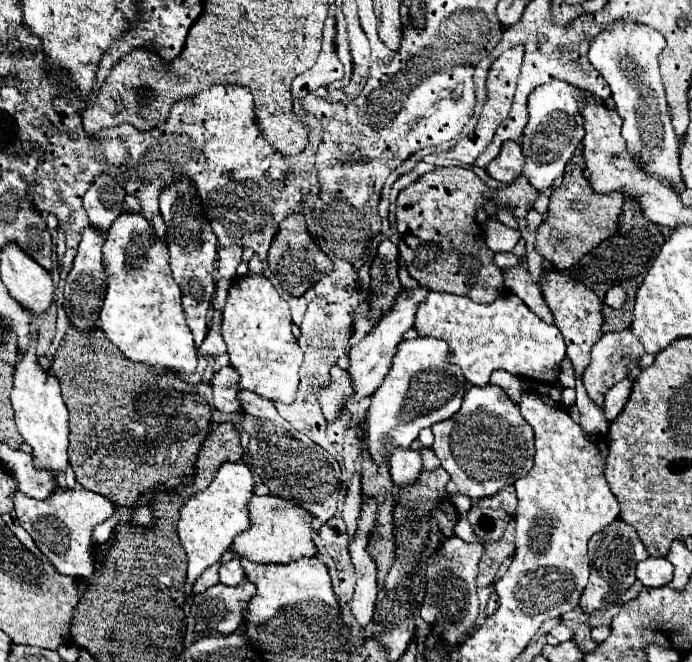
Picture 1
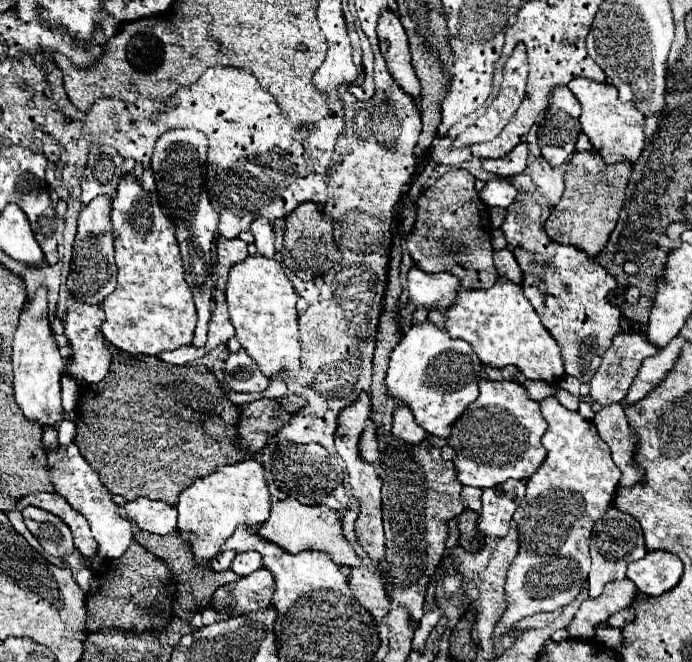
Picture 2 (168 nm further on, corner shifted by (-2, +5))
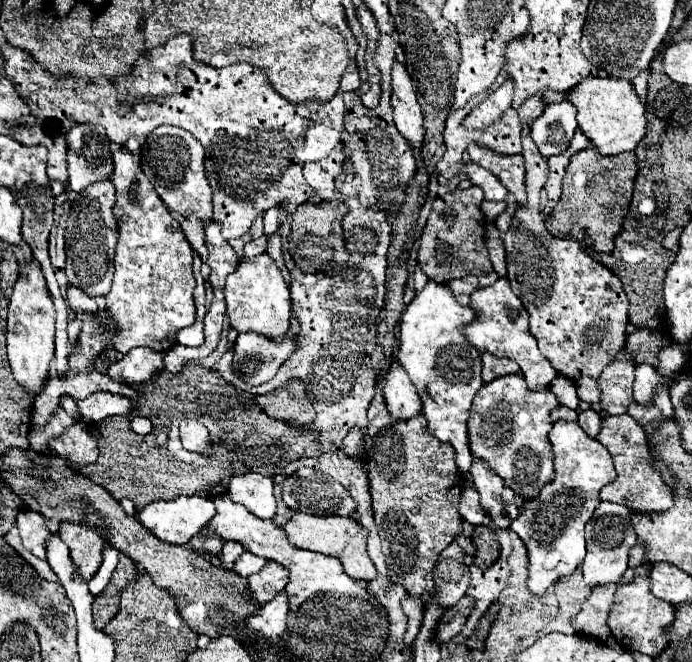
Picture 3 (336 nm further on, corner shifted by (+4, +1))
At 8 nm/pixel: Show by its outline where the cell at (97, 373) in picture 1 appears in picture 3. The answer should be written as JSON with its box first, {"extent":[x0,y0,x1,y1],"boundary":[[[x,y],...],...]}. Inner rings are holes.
{"extent":[80,365,322,509],"boundary":[[[186,365],[186,369],[182,369],[182,373],[174,375],[170,371],[164,371],[164,373],[160,373],[160,377],[154,377],[154,381],[150,381],[146,385],[134,385],[132,389],[142,393],[138,399],[134,399],[134,403],[136,403],[134,417],[150,419],[154,425],[154,431],[150,435],[134,433],[130,429],[128,417],[108,417],[102,423],[88,425],[88,431],[98,441],[100,457],[92,465],[82,465],[80,473],[84,477],[88,477],[90,481],[94,481],[96,485],[104,487],[110,495],[114,495],[114,499],[122,499],[122,497],[132,499],[138,505],[138,509],[142,509],[144,505],[148,505],[152,501],[178,499],[182,495],[200,495],[206,499],[216,499],[218,495],[224,495],[228,491],[230,477],[244,475],[250,471],[272,477],[272,475],[284,473],[284,467],[290,461],[296,461],[302,457],[318,457],[322,453],[320,439],[318,439],[320,433],[316,433],[310,427],[296,427],[288,421],[268,417],[256,405],[256,401],[250,393],[244,393],[244,391],[238,393],[238,389],[234,385],[226,383],[218,371],[198,367],[198,365]],[[188,417],[196,417],[206,427],[210,427],[210,437],[214,443],[214,447],[210,449],[210,455],[188,453],[182,447],[180,435],[178,435],[178,425],[182,419],[188,419]]]}

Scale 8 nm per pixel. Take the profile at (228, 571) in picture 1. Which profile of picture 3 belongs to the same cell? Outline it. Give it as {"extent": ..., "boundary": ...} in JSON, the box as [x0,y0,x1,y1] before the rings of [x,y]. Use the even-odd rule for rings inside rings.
{"extent":[234,551,268,577],"boundary":[[[244,551],[244,553],[236,559],[236,563],[234,563],[234,571],[236,571],[238,575],[242,575],[242,577],[250,577],[252,573],[258,573],[266,563],[268,563],[268,559],[258,557],[258,555],[250,553],[250,551]]]}

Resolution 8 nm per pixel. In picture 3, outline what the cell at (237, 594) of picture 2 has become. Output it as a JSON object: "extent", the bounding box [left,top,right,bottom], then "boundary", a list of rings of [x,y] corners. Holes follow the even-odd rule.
{"extent":[248,561,288,605],"boundary":[[[268,561],[260,573],[248,577],[248,585],[256,603],[262,605],[266,601],[272,601],[288,585],[288,569],[276,561]]]}

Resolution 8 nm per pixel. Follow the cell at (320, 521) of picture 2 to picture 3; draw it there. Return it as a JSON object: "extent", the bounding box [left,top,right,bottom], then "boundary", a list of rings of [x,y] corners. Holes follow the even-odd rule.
{"extent":[284,513,378,581],"boundary":[[[294,513],[294,517],[284,525],[284,531],[288,533],[288,541],[294,547],[326,553],[326,555],[332,555],[332,557],[340,559],[342,565],[344,565],[344,573],[348,573],[354,579],[372,581],[372,579],[378,577],[376,567],[370,561],[368,551],[366,551],[368,531],[358,521],[354,521],[352,517],[340,517],[340,515],[316,517],[316,515],[306,515],[306,513]]]}

